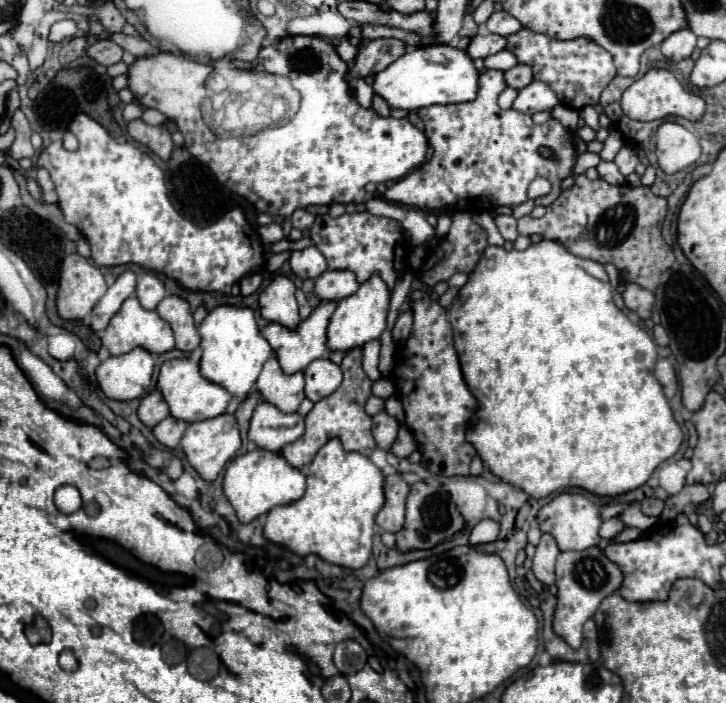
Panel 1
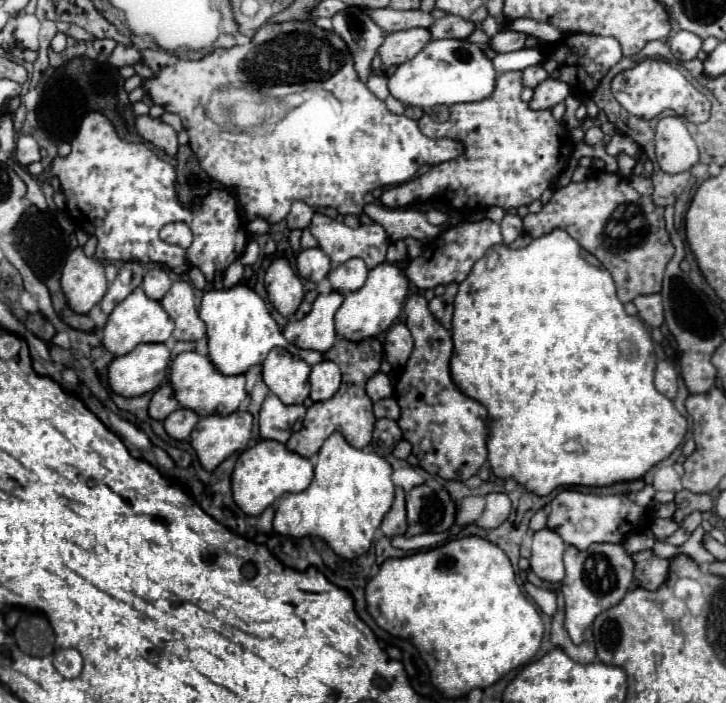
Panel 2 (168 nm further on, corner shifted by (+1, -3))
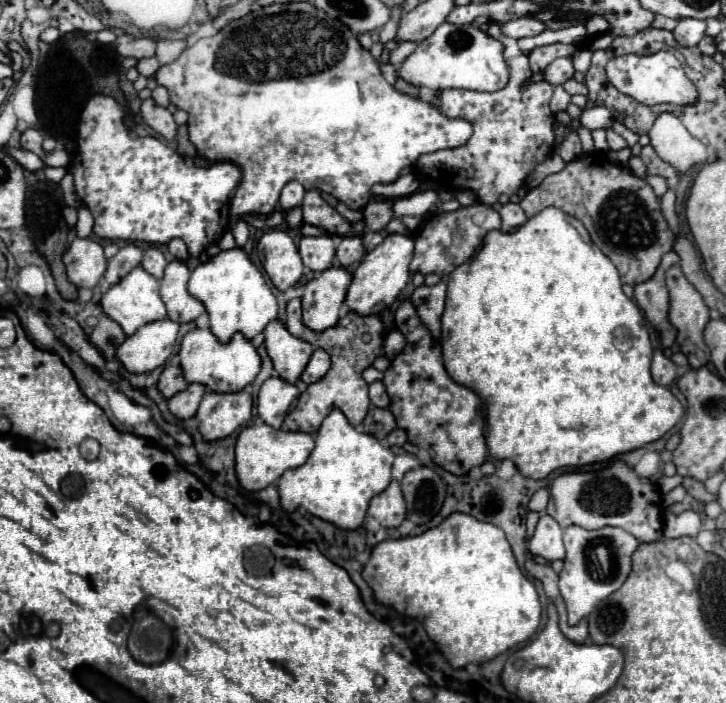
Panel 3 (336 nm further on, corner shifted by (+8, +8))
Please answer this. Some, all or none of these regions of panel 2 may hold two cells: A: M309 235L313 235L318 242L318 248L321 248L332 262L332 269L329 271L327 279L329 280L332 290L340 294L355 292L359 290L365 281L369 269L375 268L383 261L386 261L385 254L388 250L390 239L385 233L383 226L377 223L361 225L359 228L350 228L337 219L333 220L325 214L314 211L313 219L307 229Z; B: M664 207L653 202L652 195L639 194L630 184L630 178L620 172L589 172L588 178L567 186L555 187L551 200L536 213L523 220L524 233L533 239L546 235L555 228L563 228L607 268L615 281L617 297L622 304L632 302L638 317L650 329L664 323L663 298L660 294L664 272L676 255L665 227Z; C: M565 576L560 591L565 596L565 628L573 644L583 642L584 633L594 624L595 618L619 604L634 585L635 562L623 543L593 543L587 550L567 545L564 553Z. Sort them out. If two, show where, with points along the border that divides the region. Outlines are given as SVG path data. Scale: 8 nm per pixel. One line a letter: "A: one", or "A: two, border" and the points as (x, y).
A: two, border (333, 266), (350, 257), (359, 257), (368, 269)
B: two, border (659, 293), (641, 294), (631, 300)
C: one

